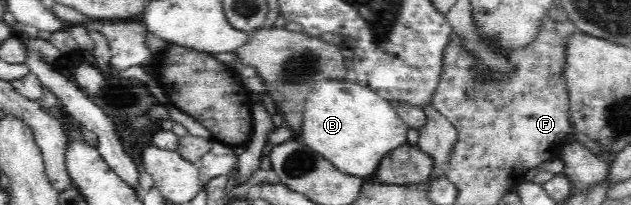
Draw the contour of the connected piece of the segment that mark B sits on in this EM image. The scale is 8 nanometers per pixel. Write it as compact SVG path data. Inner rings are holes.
M350 77L346 81L344 79L323 81L312 90L304 104L303 121L300 131L297 131L297 139L330 160L339 171L364 178L379 169L380 161L389 151L406 143L409 127L400 118L394 103Z

